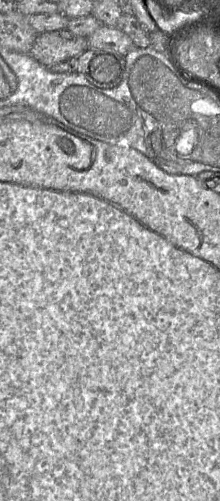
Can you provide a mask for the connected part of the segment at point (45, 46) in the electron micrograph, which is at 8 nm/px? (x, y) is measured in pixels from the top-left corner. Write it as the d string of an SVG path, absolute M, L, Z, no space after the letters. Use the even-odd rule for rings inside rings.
M67 29L39 34L30 55L48 67L70 58L77 58L88 49L87 37L70 33Z

